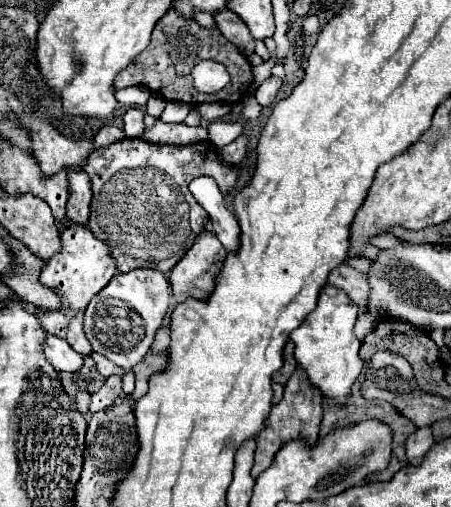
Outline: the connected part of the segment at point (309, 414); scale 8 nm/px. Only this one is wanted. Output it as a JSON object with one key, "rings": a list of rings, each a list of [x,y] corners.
{"rings":[[[297,367],[297,371],[291,375],[291,379],[285,385],[283,399],[279,401],[279,405],[271,407],[263,433],[257,435],[255,465],[251,471],[253,477],[257,477],[261,471],[265,471],[271,465],[279,447],[283,443],[287,443],[289,439],[305,439],[309,443],[315,443],[315,439],[319,437],[319,425],[321,425],[321,399],[323,399],[321,391],[313,383],[309,383],[305,371],[301,367]]]}

